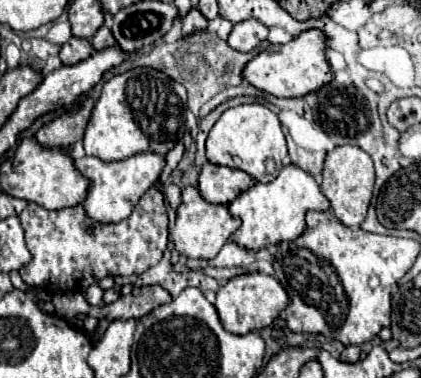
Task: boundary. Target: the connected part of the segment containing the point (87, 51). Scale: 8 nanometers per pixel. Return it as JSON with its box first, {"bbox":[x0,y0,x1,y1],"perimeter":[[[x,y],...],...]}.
{"bbox":[61,37,93,65],"perimeter":[[[71,37],[63,47],[61,47],[61,61],[63,65],[75,65],[83,59],[87,59],[93,53],[93,47],[87,39],[79,39],[79,37]]]}

